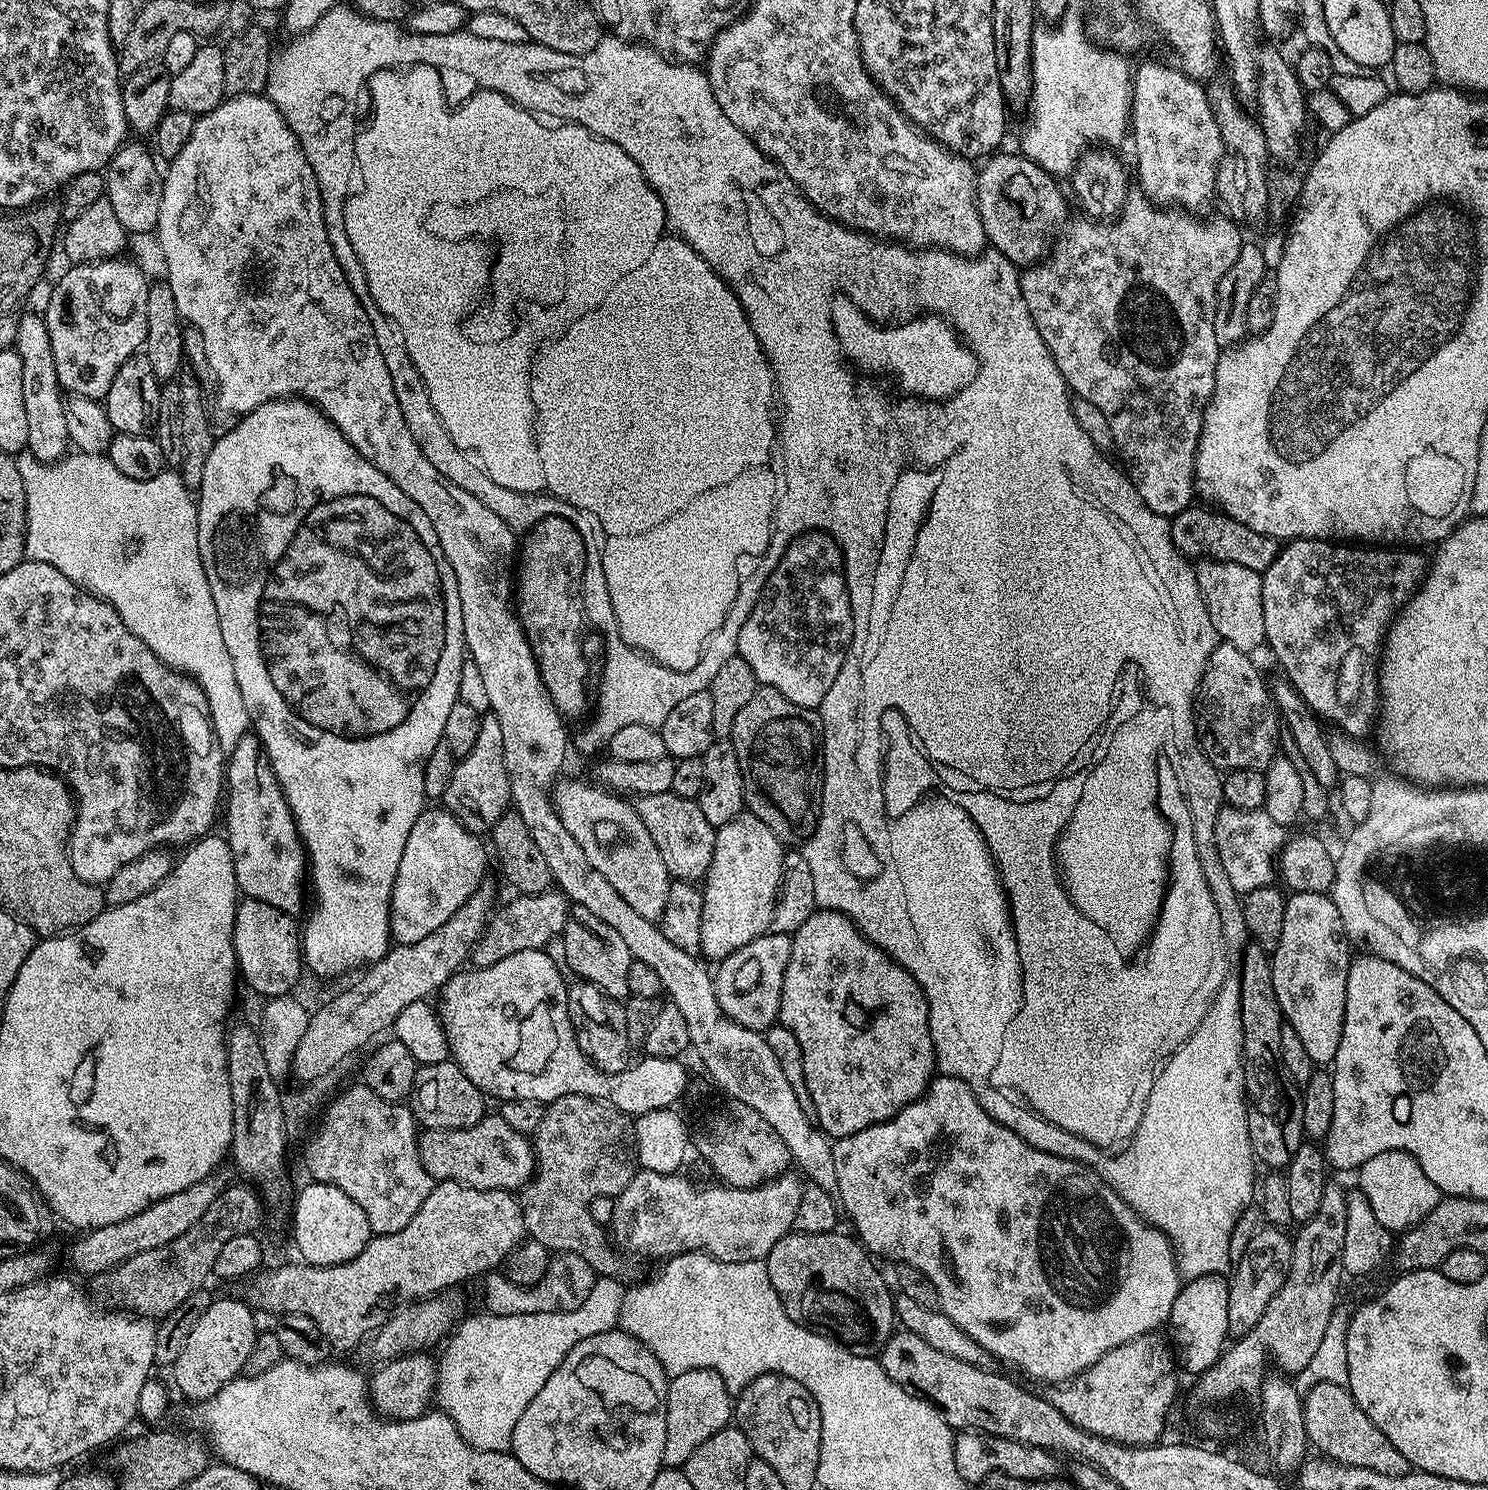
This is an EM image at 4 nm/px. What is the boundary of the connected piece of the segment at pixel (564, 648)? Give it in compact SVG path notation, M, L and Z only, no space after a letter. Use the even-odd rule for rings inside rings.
M547 516L533 528L529 528L518 548L518 571L514 576L514 607L524 627L526 638L532 647L534 658L540 667L540 677L554 702L554 706L564 718L580 716L589 711L588 679L592 676L592 663L597 663L602 644L597 633L586 629L584 603L582 602L582 582L586 566L584 540L575 523L568 516Z

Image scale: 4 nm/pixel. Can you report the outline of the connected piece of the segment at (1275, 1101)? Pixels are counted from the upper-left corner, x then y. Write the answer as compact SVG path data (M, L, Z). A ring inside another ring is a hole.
M1252 942L1243 949L1240 958L1238 975L1244 1039L1244 1095L1248 1101L1252 1154L1263 1167L1265 1164L1265 1169L1284 1170L1306 1140L1302 1126L1301 1089L1292 1081L1282 1062L1282 1030L1286 1021L1280 1013L1278 994L1274 994L1269 949Z

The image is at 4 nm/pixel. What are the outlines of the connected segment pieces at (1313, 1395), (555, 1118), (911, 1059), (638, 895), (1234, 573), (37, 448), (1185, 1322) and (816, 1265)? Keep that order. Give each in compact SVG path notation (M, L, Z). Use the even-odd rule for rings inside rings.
M1322 1382L1318 1386L1307 1389L1303 1397L1304 1429L1308 1435L1309 1445L1316 1448L1317 1453L1337 1464L1362 1466L1366 1470L1374 1470L1378 1474L1406 1474L1410 1470L1406 1458L1390 1443L1390 1438L1362 1414L1362 1406L1354 1402L1351 1392L1342 1384Z
M570 1094L566 1098L553 1100L545 1107L544 1117L534 1133L534 1147L536 1149L536 1173L518 1192L525 1233L542 1246L546 1246L549 1253L573 1252L586 1258L586 1262L590 1262L590 1266L600 1276L619 1277L621 1275L620 1260L615 1256L617 1253L610 1247L609 1233L605 1225L594 1222L594 1218L590 1218L588 1180L580 1173L580 1168L633 1167L632 1169L635 1169L638 1161L633 1117L619 1112L617 1108L612 1108L603 1100Z
M817 910L813 912L797 932L791 933L792 949L790 950L790 962L786 966L786 974L782 982L782 1002L780 1003L779 1023L784 1024L798 1038L798 1046L802 1046L802 1070L806 1078L806 1090L810 1090L810 1098L814 1102L816 1111L815 1123L830 1138L839 1138L858 1134L858 1130L866 1130L875 1124L886 1122L894 1118L908 1104L921 1099L925 1090L934 1079L937 1071L936 1055L930 1038L930 1022L928 1021L928 1003L924 997L924 991L918 986L918 982L901 968L892 957L884 953L884 949L867 940L856 923L849 916L843 916L841 912Z
M557 779L550 792L562 826L574 834L574 842L578 842L586 858L590 858L590 866L626 898L632 909L638 910L642 918L659 921L664 914L670 877L666 862L662 862L662 854L658 854L658 846L654 846L654 838L650 838L646 826L642 826L635 807L603 787L594 788L584 780L564 779Z
M1208 558L1203 563L1199 565L1196 581L1208 604L1210 622L1214 622L1217 637L1249 654L1255 653L1255 648L1263 649L1266 644L1266 618L1262 618L1261 573L1225 560Z
M27 315L17 323L14 345L22 358L22 394L26 394L26 419L30 434L27 451L37 460L62 460L70 448L64 409L66 396L58 382L58 370L54 370L54 350L50 350L50 334L44 325L43 315Z
M1203 1275L1187 1281L1180 1289L1171 1307L1166 1328L1179 1367L1199 1376L1217 1363L1229 1339L1227 1307L1229 1305L1229 1281L1223 1275ZM1224 1342L1226 1343L1224 1344Z
M791 1231L770 1250L766 1258L770 1282L790 1318L803 1328L829 1336L844 1348L859 1356L876 1356L886 1346L893 1332L897 1331L894 1292L885 1273L876 1269L877 1261L866 1251L859 1239L843 1236L843 1231L806 1234Z

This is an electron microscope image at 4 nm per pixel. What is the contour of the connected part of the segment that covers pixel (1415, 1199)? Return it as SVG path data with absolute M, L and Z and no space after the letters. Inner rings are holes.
M1386 1150L1382 1154L1374 1154L1370 1162L1358 1169L1360 1184L1358 1191L1366 1196L1370 1210L1374 1210L1374 1218L1382 1222L1393 1234L1403 1234L1409 1228L1423 1224L1424 1220L1438 1206L1442 1193L1426 1174L1422 1174L1422 1166L1408 1152L1402 1150Z

